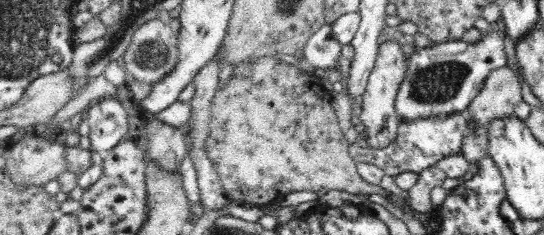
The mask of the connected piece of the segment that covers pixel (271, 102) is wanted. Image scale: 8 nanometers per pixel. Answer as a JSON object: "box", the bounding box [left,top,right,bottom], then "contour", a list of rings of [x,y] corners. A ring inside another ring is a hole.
{"box":[206,56,410,210],"contour":[[[275,56],[261,57],[249,65],[234,68],[228,84],[213,96],[210,132],[206,141],[207,157],[220,177],[225,195],[230,202],[259,207],[280,203],[293,191],[323,194],[331,189],[340,189],[351,195],[381,195],[395,206],[409,210],[410,203],[405,198],[381,188],[379,184],[365,181],[359,174],[330,100],[333,91],[324,78],[317,72],[301,72]]]}

